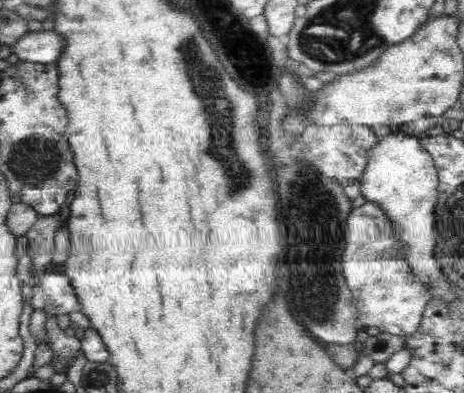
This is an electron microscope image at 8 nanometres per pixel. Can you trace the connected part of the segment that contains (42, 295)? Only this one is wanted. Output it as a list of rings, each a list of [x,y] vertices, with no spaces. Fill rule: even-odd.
[[[45,272],[36,277],[36,279],[39,282],[37,287],[31,289],[27,285],[22,286],[24,302],[26,302],[25,306],[27,303],[32,303],[35,310],[43,309],[47,312],[47,316],[69,315],[73,311],[80,310],[78,298],[76,297],[71,280],[63,272],[49,272],[49,274]]]

